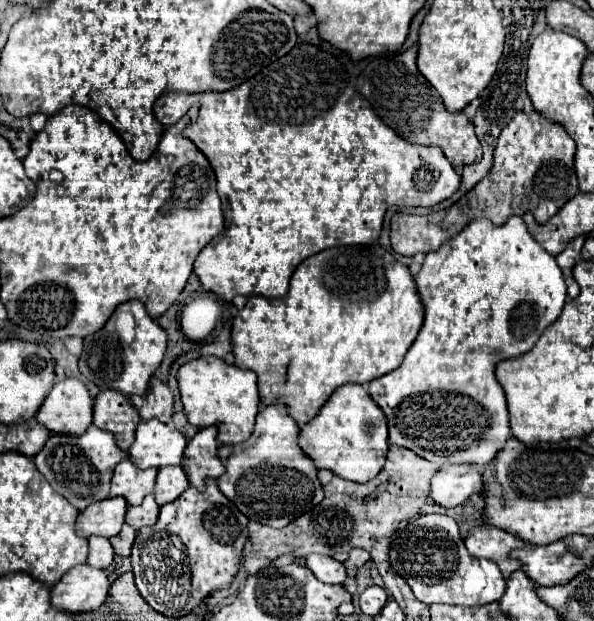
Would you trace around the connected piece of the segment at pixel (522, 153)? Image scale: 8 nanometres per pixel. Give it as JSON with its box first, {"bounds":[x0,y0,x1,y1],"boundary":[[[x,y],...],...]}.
{"bounds":[390,111,578,257],"boundary":[[[516,111],[512,121],[498,137],[490,173],[472,191],[468,191],[468,195],[448,209],[426,215],[408,215],[400,211],[394,213],[390,223],[390,241],[394,243],[394,251],[408,257],[436,251],[476,217],[486,217],[494,225],[502,225],[510,215],[524,215],[530,209],[538,223],[546,223],[568,199],[578,193],[574,153],[574,141],[560,123],[546,119],[538,111]]]}

